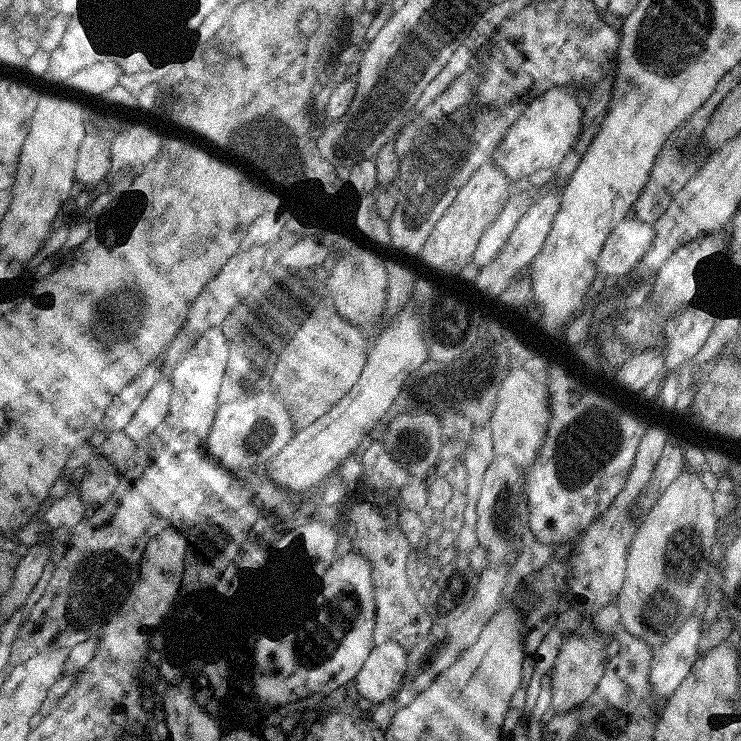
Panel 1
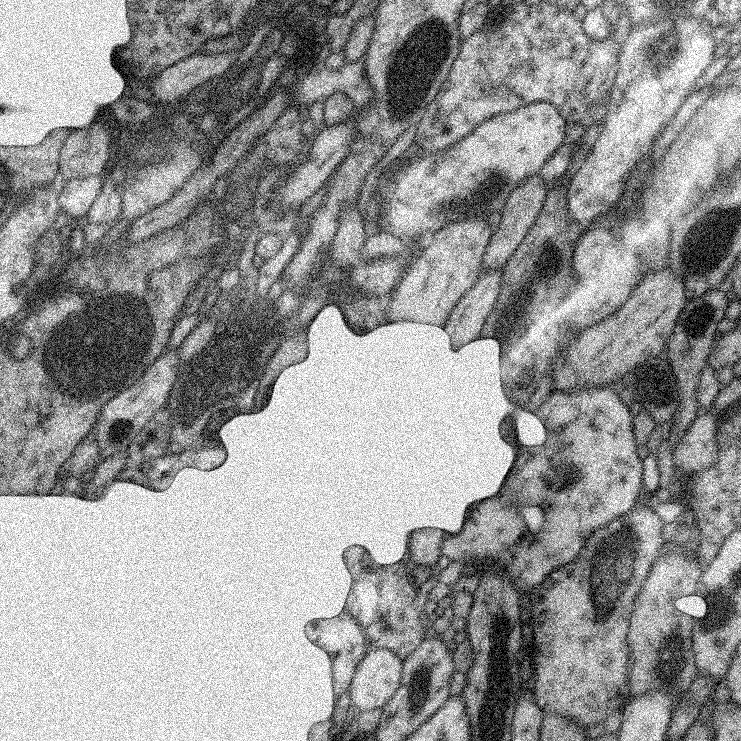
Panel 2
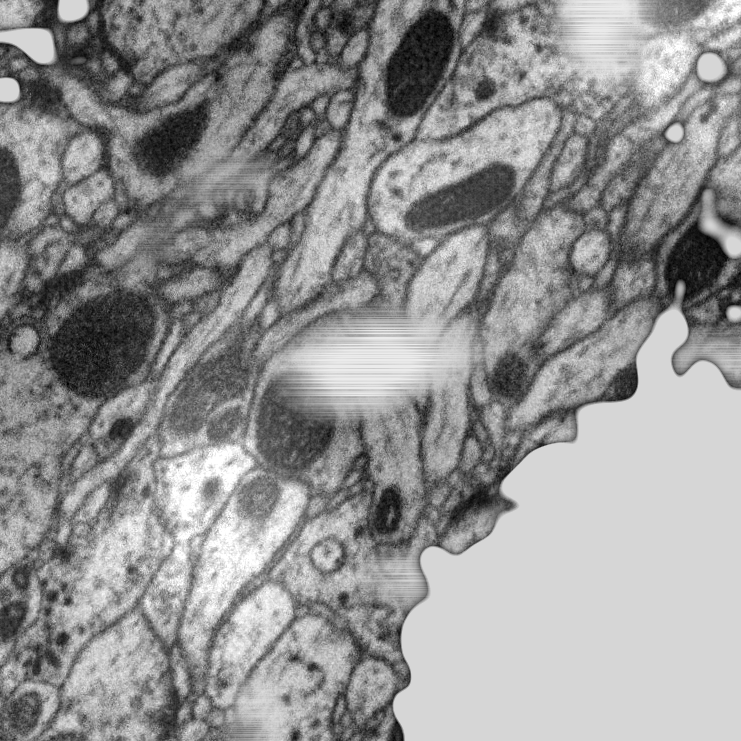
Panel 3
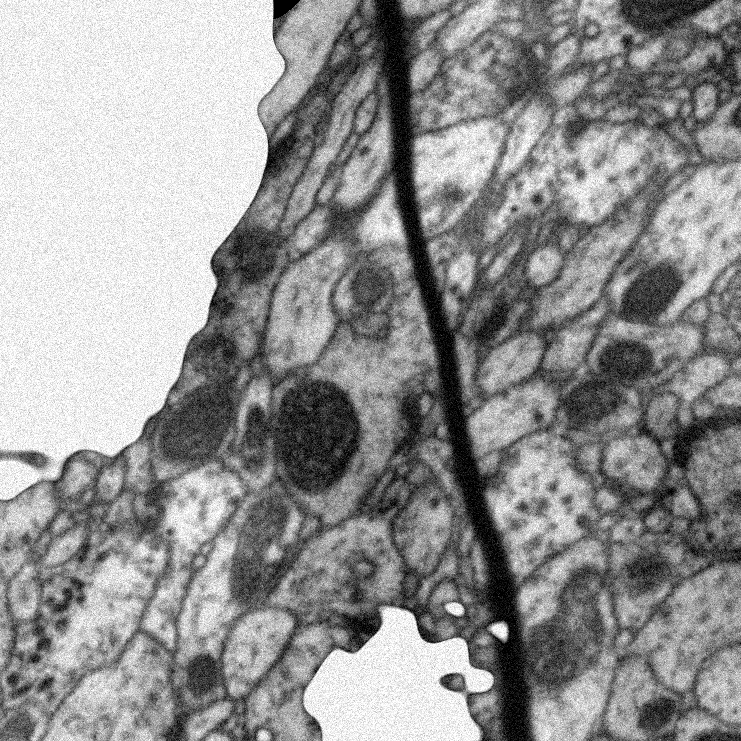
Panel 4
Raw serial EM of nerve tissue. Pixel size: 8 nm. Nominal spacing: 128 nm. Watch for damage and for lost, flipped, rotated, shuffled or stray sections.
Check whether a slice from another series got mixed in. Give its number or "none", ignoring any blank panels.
none

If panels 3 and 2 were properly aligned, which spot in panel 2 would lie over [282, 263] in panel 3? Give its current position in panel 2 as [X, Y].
[276, 268]

